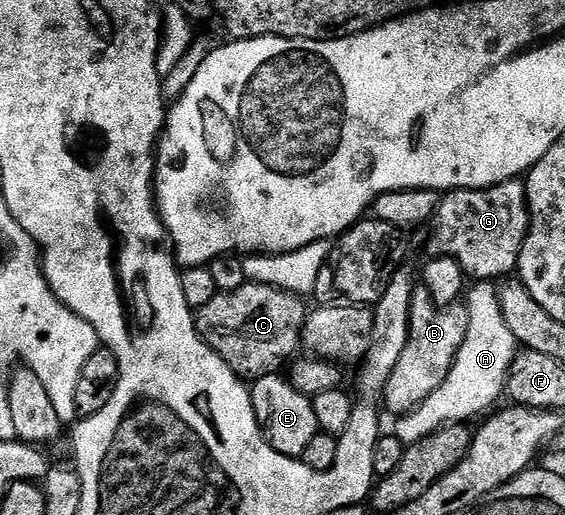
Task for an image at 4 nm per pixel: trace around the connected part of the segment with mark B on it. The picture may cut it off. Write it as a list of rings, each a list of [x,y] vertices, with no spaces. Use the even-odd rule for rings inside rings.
[[[424,287],[415,288],[410,308],[410,330],[408,331],[408,347],[404,347],[404,355],[400,355],[400,363],[396,363],[396,371],[386,384],[384,405],[394,415],[405,415],[418,409],[444,383],[448,377],[456,355],[468,335],[468,311],[465,304],[437,305],[428,295]]]

